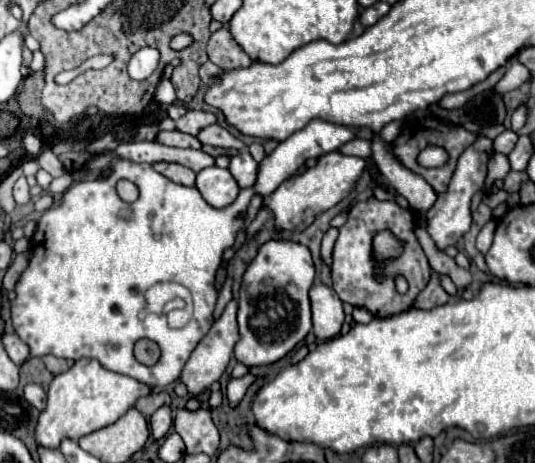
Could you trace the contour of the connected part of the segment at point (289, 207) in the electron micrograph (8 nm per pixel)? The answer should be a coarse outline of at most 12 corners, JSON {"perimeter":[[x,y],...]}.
{"perimeter":[[339,151],[265,199],[275,223],[305,229],[343,201],[365,167]]}

